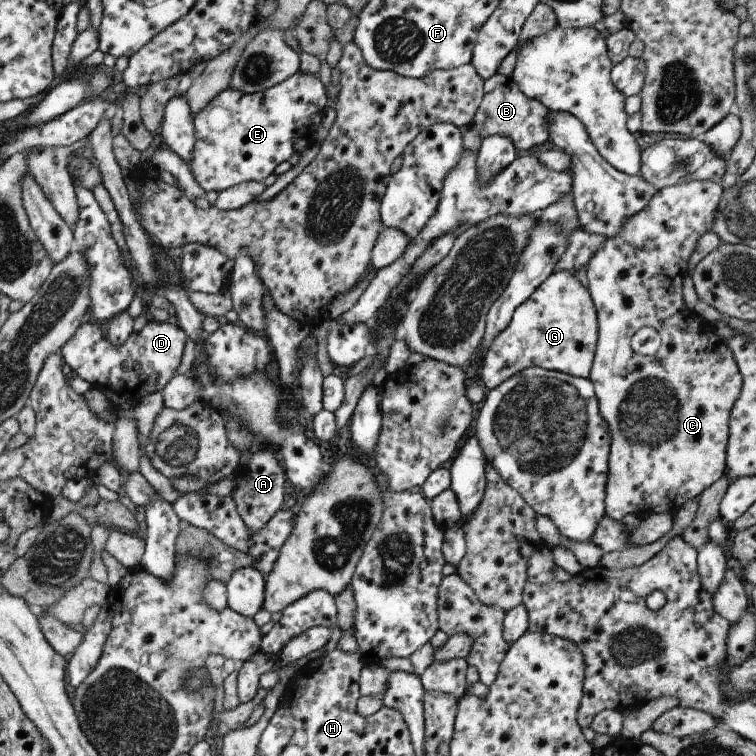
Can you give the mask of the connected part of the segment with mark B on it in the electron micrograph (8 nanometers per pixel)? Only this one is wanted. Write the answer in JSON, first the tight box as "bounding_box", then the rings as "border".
{"bounding_box":[470,73,548,150],"border":[[[495,73],[483,81],[481,102],[475,111],[470,129],[475,130],[480,138],[487,136],[507,136],[515,148],[529,150],[531,146],[543,144],[548,140],[547,109],[540,102],[527,98],[514,84],[511,77]]]}

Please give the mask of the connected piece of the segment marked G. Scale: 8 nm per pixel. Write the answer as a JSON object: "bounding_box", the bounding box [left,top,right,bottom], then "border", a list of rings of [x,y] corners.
{"bounding_box":[478,270,597,390],"border":[[[567,270],[551,273],[515,308],[507,328],[493,338],[478,364],[478,378],[488,390],[529,367],[588,378],[597,335],[595,307],[587,289]]]}

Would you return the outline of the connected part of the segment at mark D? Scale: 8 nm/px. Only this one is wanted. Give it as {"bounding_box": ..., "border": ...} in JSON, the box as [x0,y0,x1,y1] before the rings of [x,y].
{"bounding_box":[117,320,186,392],"border":[[[148,320],[141,330],[129,334],[127,342],[124,342],[125,346],[119,346],[117,350],[123,354],[123,364],[133,364],[133,370],[139,370],[147,376],[145,380],[149,380],[151,374],[153,392],[161,392],[165,384],[175,376],[174,372],[178,368],[186,339],[185,332],[174,321],[164,323]]]}

